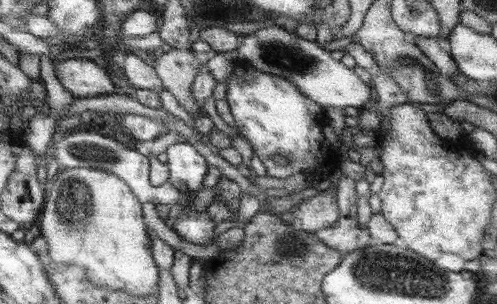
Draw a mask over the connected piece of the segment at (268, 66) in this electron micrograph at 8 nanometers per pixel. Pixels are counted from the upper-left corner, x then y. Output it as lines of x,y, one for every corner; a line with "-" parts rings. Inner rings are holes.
273,25
255,30
251,34
243,35
240,42
236,48
238,59
267,74
291,79
305,95
313,99
313,102
320,103
325,109
333,107
345,110
346,107
355,107
359,110
371,94
371,88
363,84
353,70
343,66
339,60
331,58
332,52
323,50
315,41
305,40
305,36
295,36
295,33
283,27

